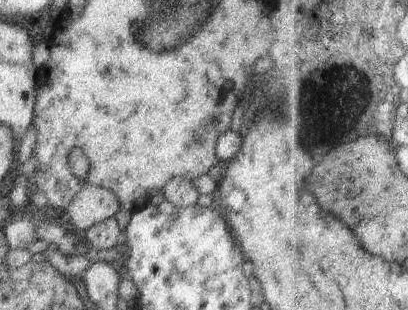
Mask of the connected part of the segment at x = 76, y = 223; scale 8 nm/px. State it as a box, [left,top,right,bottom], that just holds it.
[66,184,120,234]

